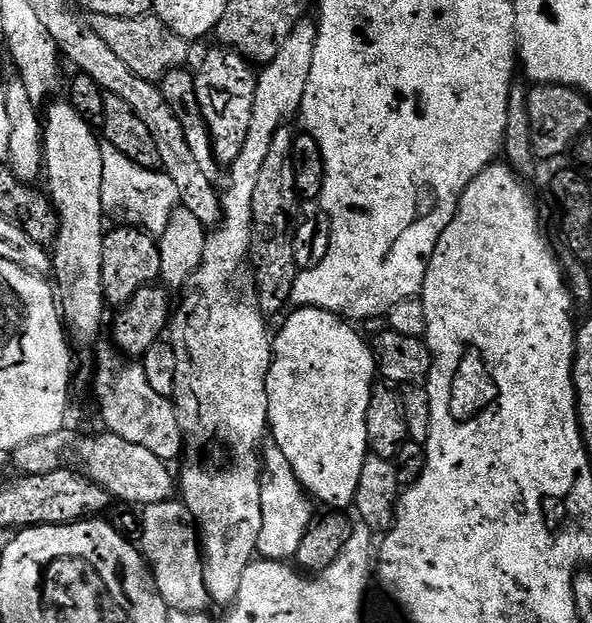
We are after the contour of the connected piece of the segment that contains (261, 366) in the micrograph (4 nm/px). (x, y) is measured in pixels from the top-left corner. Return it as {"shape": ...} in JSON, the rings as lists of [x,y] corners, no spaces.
{"shape":[[[306,17],[301,22],[295,25],[295,29],[291,33],[291,37],[287,37],[287,41],[283,41],[283,45],[279,49],[279,53],[274,57],[272,63],[264,64],[263,70],[257,77],[257,88],[255,89],[255,105],[253,106],[253,116],[251,117],[251,129],[247,133],[247,145],[243,145],[243,153],[239,153],[239,157],[235,157],[233,163],[228,164],[227,171],[229,171],[229,188],[226,191],[220,192],[220,201],[222,209],[222,217],[219,224],[212,228],[211,234],[205,240],[205,248],[203,249],[203,261],[199,265],[197,272],[189,278],[187,286],[184,288],[183,294],[185,296],[181,299],[181,308],[172,312],[169,326],[167,328],[167,340],[173,346],[173,395],[171,394],[171,402],[177,408],[177,420],[179,421],[179,429],[182,436],[186,440],[189,439],[195,446],[201,447],[204,443],[209,443],[212,439],[225,439],[225,443],[229,446],[229,467],[225,467],[222,471],[208,471],[205,467],[185,467],[179,471],[179,495],[183,500],[185,508],[193,514],[193,522],[197,525],[199,538],[201,540],[201,549],[205,561],[205,584],[209,591],[210,598],[214,600],[231,599],[235,596],[239,589],[240,578],[243,577],[243,571],[249,567],[249,564],[255,559],[258,554],[258,547],[260,545],[260,533],[263,532],[263,508],[260,505],[260,487],[263,476],[262,460],[259,458],[259,448],[265,443],[267,439],[267,432],[270,430],[269,425],[269,406],[267,405],[267,377],[269,370],[273,364],[273,344],[271,342],[271,331],[265,328],[265,319],[267,319],[266,312],[261,310],[259,302],[259,291],[256,286],[253,287],[249,283],[241,283],[237,287],[237,278],[241,275],[241,270],[247,267],[251,259],[251,252],[253,249],[253,206],[255,205],[255,184],[259,181],[259,173],[263,173],[263,161],[267,161],[267,149],[271,149],[271,141],[275,141],[275,133],[279,128],[286,126],[290,121],[289,118],[296,116],[301,109],[301,102],[303,101],[303,93],[307,93],[307,77],[311,77],[311,61],[315,57],[315,43],[317,41],[317,24],[312,18]]]}

